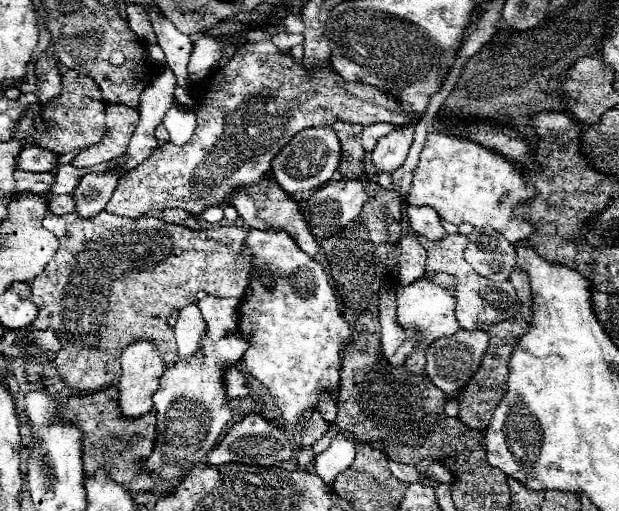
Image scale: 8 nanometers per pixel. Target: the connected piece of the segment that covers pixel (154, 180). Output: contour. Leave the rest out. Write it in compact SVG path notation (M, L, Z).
M270 39L264 41L248 41L244 43L236 55L220 69L210 81L210 91L196 109L196 128L194 135L182 147L172 143L160 145L146 161L142 161L136 169L128 171L124 179L118 181L116 191L112 193L106 211L120 215L120 217L144 217L152 211L164 211L170 207L184 209L190 215L200 215L206 207L226 203L234 189L258 183L270 169L272 157L296 135L306 127L320 127L320 125L334 125L336 119L346 123L396 123L396 125L412 125L418 123L422 117L408 113L402 109L400 101L374 87L360 81L344 81L332 67L312 67L306 69L304 63L296 63L290 53L282 53Z

